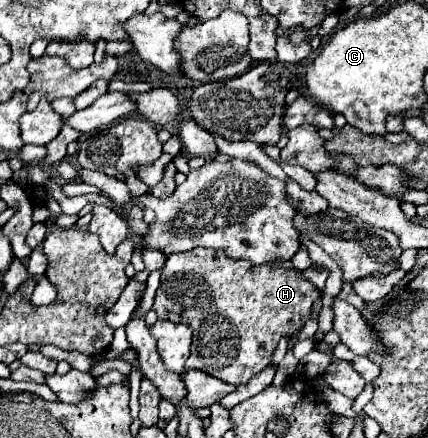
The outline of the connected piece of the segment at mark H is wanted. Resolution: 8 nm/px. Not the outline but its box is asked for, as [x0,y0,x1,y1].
[152,249,320,385]

